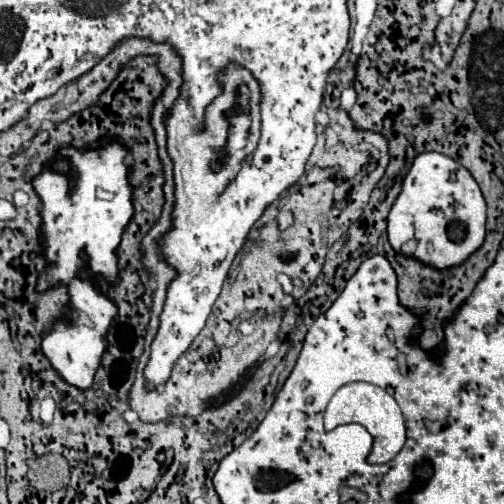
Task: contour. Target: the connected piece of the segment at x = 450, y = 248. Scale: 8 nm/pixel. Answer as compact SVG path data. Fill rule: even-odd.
M422 152L414 158L410 172L402 182L402 192L388 214L388 242L396 252L414 242L412 252L402 252L434 264L434 268L454 268L482 246L486 236L486 202L478 182L462 164L438 154Z

